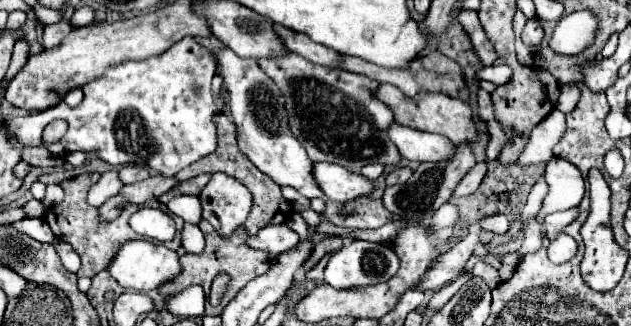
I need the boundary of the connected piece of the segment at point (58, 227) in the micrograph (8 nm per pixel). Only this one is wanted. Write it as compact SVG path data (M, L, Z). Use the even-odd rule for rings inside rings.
M97 172L81 174L75 178L65 178L61 182L61 188L65 190L65 200L61 204L49 208L45 214L45 222L51 226L53 234L59 240L69 242L73 246L73 250L81 256L81 268L79 268L77 276L87 276L87 278L93 278L97 272L101 272L107 266L107 260L117 252L117 246L121 246L121 242L131 240L131 238L143 238L137 232L133 232L127 222L135 210L149 206L149 208L163 208L167 212L167 208L161 206L159 200L147 200L143 204L125 204L115 220L101 220L99 208L95 208L87 202L87 192L99 178L101 178L101 174L97 174Z

